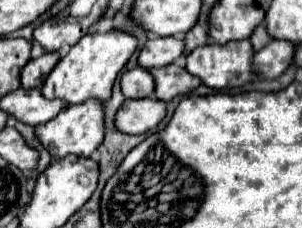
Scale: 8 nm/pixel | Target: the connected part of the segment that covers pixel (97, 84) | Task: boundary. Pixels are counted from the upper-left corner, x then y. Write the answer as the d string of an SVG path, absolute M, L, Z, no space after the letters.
M109 29L105 33L85 35L79 39L79 43L75 43L69 49L69 53L65 57L59 59L57 67L45 79L41 93L45 93L49 99L59 97L67 105L83 103L89 97L107 101L111 97L113 81L117 79L117 75L121 73L121 69L125 67L129 57L135 53L135 49L137 49L135 35L121 31L121 29Z

